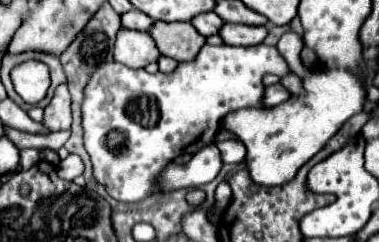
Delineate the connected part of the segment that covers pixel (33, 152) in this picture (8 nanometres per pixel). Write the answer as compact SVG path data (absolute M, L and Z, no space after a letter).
M21 149L21 163L19 163L19 171L21 169L31 169L31 165L39 163L39 153L37 149Z

